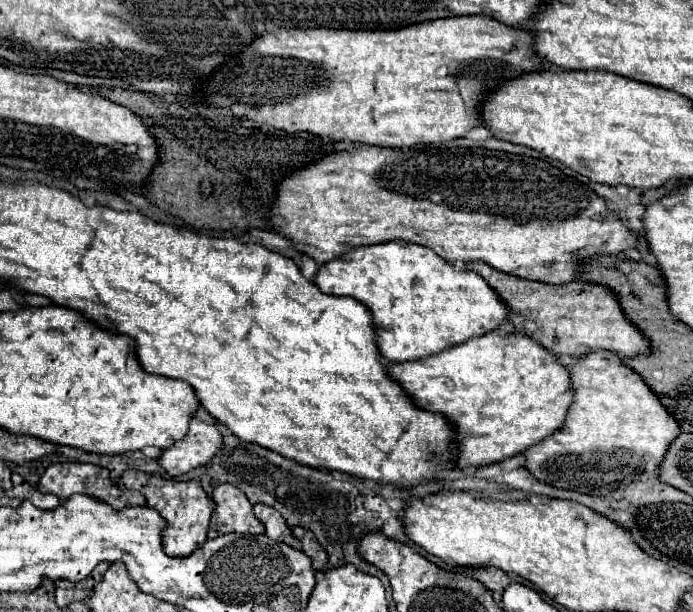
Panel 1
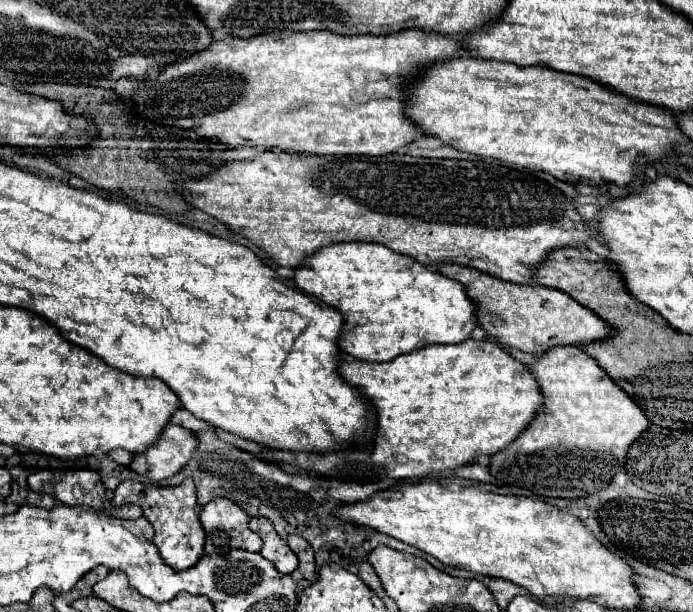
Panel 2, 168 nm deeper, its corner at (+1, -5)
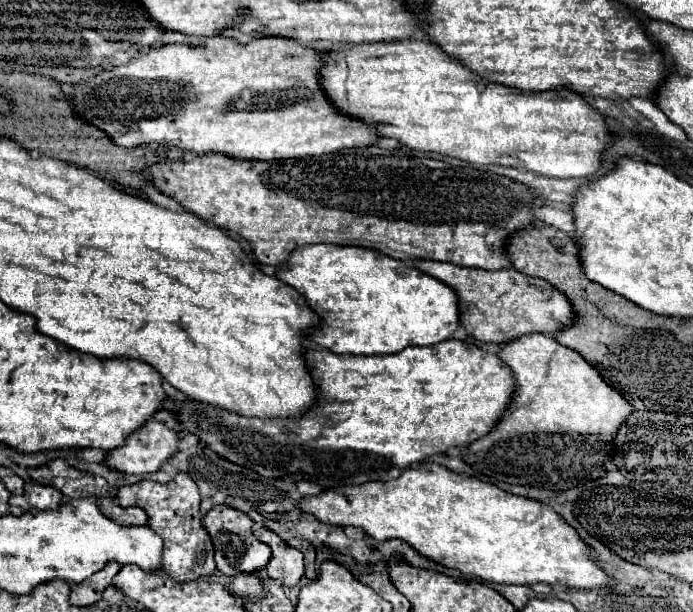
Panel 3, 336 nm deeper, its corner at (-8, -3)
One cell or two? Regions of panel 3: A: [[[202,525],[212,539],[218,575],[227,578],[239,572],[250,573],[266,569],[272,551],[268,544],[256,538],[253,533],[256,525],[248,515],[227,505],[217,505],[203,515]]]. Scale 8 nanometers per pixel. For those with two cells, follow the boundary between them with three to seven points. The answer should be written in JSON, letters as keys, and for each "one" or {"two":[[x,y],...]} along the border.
{"A":"one"}

